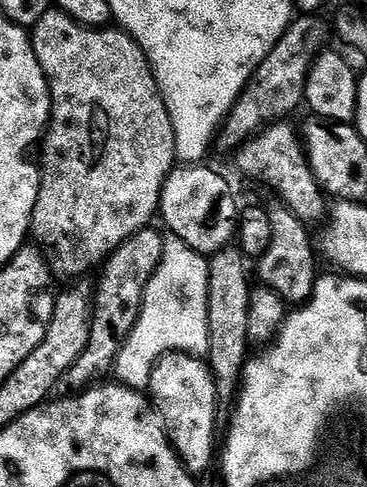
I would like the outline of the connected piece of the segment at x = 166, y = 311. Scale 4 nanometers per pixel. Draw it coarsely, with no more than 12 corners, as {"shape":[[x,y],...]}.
{"shape":[[165,239],[119,383],[147,389],[167,352],[207,357],[209,261]]}

